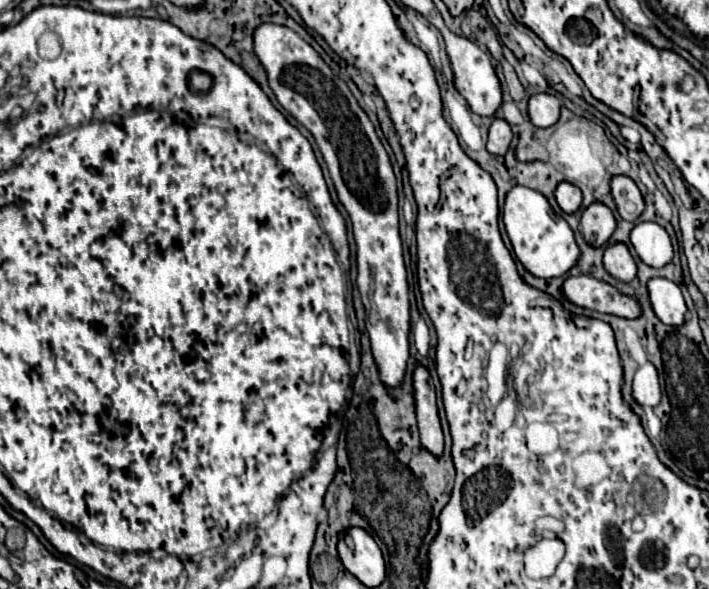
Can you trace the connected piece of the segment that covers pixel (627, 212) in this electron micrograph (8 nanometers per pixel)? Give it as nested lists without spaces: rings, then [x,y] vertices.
[[[612,176],[610,188],[612,188],[612,198],[618,206],[618,214],[624,220],[634,222],[644,210],[644,198],[634,180],[630,180],[628,176]]]

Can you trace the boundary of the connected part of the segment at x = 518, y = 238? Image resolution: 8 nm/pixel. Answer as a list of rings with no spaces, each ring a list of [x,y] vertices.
[[[514,186],[506,194],[504,202],[504,212],[502,212],[502,222],[506,228],[506,234],[512,242],[516,258],[522,262],[522,266],[536,278],[556,278],[566,274],[578,260],[580,250],[574,240],[574,232],[562,220],[556,216],[548,200],[526,186]]]

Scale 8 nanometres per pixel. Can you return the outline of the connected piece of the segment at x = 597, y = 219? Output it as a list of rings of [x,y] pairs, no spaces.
[[[590,204],[584,212],[582,212],[582,236],[584,240],[598,248],[604,246],[608,242],[608,238],[612,236],[614,228],[616,228],[616,220],[610,208],[606,208],[604,204]]]

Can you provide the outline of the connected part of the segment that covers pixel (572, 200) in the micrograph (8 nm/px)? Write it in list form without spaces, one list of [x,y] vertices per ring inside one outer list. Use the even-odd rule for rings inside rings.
[[[560,182],[556,188],[556,202],[566,214],[574,214],[582,204],[582,192],[578,192],[578,188],[574,188],[574,184]]]

